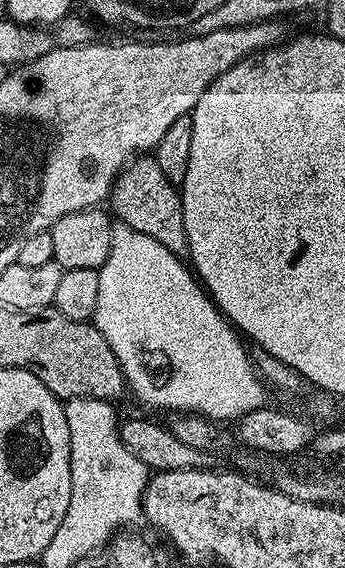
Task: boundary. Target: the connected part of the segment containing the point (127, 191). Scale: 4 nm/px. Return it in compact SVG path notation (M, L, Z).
M155 158L132 159L115 178L109 196L110 203L110 210L116 220L137 229L139 233L153 237L153 241L161 241L165 249L169 249L177 256L187 255L189 237L185 233L183 201L176 184L170 183L165 173L161 173L161 165L157 165Z

